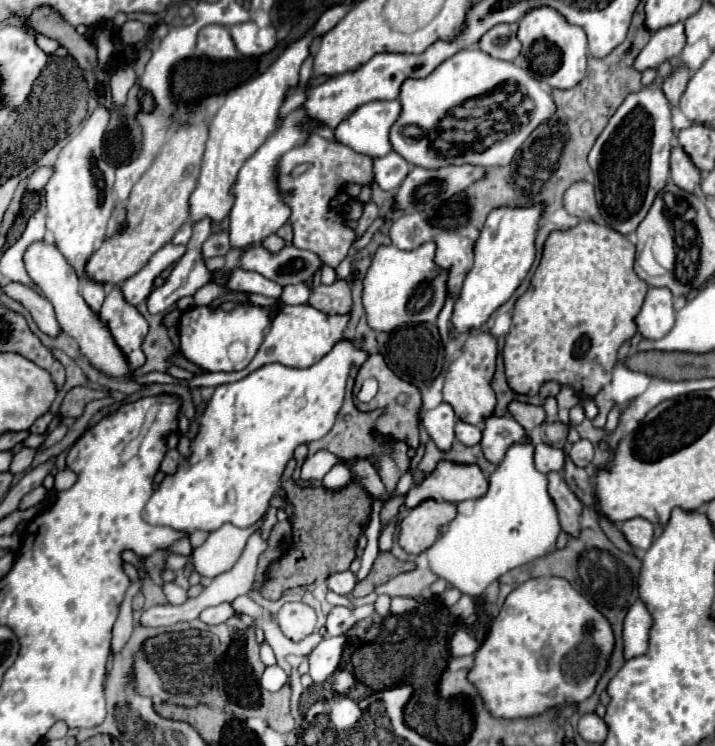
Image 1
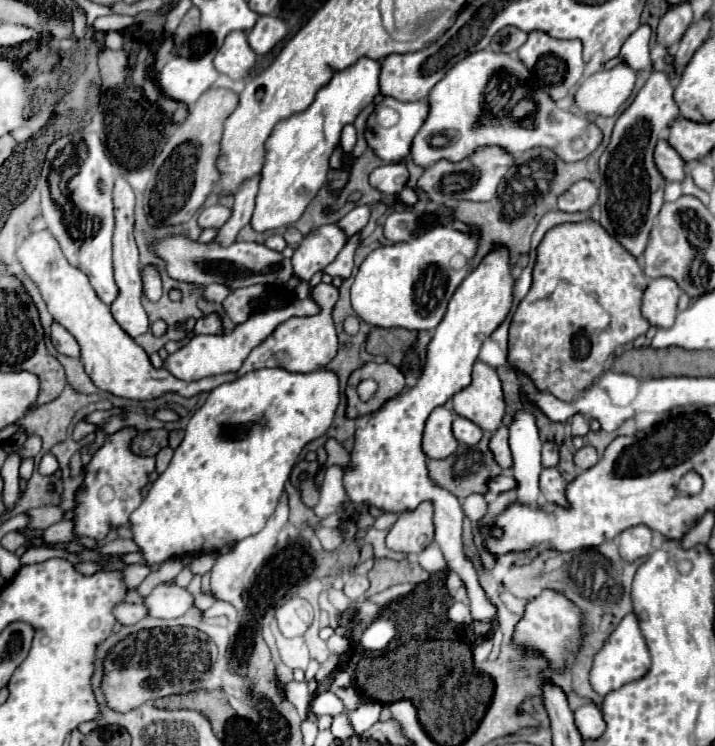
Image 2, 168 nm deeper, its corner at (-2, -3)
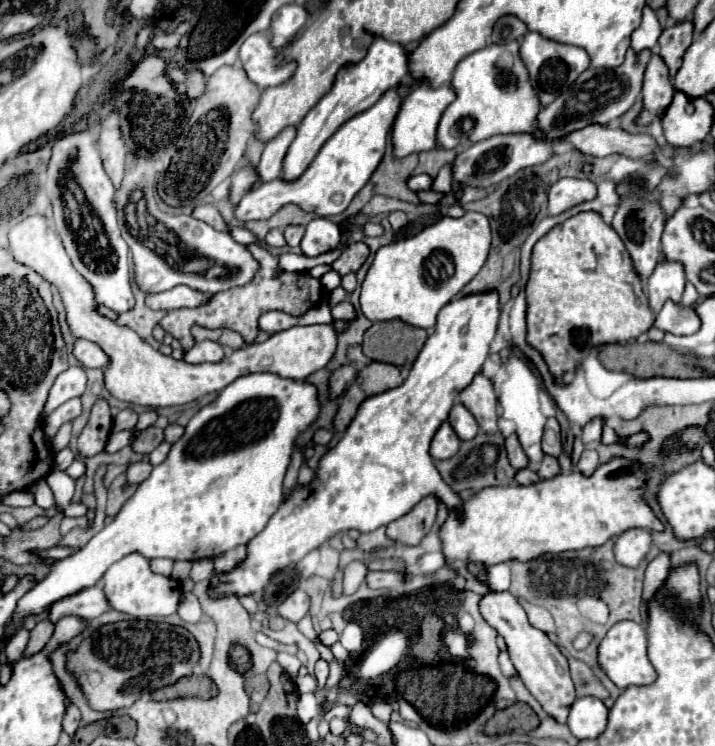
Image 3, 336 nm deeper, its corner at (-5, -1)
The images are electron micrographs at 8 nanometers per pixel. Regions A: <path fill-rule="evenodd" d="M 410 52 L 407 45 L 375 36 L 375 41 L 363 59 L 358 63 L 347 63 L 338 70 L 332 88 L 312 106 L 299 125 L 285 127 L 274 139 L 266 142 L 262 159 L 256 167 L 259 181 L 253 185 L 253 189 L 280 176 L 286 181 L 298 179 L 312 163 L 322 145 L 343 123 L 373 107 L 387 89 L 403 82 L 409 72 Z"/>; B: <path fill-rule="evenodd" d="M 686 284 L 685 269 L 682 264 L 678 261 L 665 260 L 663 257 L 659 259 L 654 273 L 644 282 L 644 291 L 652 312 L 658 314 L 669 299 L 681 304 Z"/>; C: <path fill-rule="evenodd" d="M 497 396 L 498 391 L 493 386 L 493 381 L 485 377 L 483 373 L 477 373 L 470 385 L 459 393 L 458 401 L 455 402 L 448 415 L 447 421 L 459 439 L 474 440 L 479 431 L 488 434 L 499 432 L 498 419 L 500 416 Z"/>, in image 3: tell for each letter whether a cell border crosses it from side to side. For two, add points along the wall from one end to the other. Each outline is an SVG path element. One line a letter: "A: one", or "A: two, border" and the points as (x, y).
A: two, border (297, 126), (295, 136), (283, 156), (280, 170), (281, 175)
B: one
C: two, border (458, 400), (473, 416), (480, 430)

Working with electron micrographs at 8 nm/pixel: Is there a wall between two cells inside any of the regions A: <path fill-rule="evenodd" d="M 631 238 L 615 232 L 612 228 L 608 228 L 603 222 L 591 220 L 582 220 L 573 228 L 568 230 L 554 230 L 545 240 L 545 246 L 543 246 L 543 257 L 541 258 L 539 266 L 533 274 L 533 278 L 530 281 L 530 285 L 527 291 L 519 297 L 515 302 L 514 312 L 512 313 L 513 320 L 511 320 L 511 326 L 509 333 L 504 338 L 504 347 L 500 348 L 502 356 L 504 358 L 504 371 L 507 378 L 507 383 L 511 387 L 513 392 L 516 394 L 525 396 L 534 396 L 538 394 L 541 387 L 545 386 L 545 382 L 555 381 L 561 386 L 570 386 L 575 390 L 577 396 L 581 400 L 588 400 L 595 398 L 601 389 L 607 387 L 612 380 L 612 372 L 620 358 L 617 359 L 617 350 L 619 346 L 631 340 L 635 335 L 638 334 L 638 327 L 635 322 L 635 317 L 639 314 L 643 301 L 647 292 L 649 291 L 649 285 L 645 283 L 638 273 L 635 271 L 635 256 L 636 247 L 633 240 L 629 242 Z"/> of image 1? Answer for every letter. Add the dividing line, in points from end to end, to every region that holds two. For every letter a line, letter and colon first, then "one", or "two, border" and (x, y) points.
A: one

